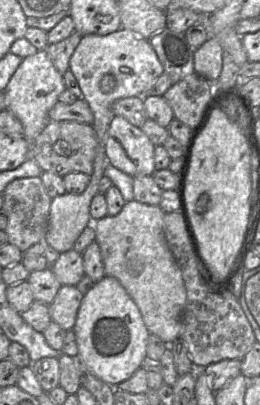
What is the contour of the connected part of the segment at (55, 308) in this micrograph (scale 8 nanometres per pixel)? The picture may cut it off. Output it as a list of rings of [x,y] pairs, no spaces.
[[[62,285],[49,305],[52,321],[65,331],[72,330],[83,296],[76,286]]]

